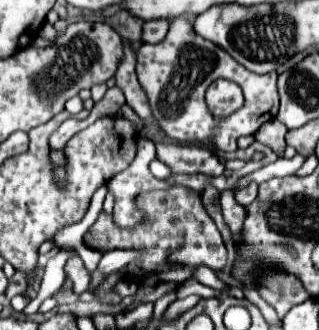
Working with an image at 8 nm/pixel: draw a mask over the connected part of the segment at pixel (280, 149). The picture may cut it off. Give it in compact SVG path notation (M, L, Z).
M272 120L272 122L266 122L264 128L260 128L260 132L254 134L254 138L258 142L266 142L280 158L284 156L284 134L286 134L286 128L278 122L278 120Z

